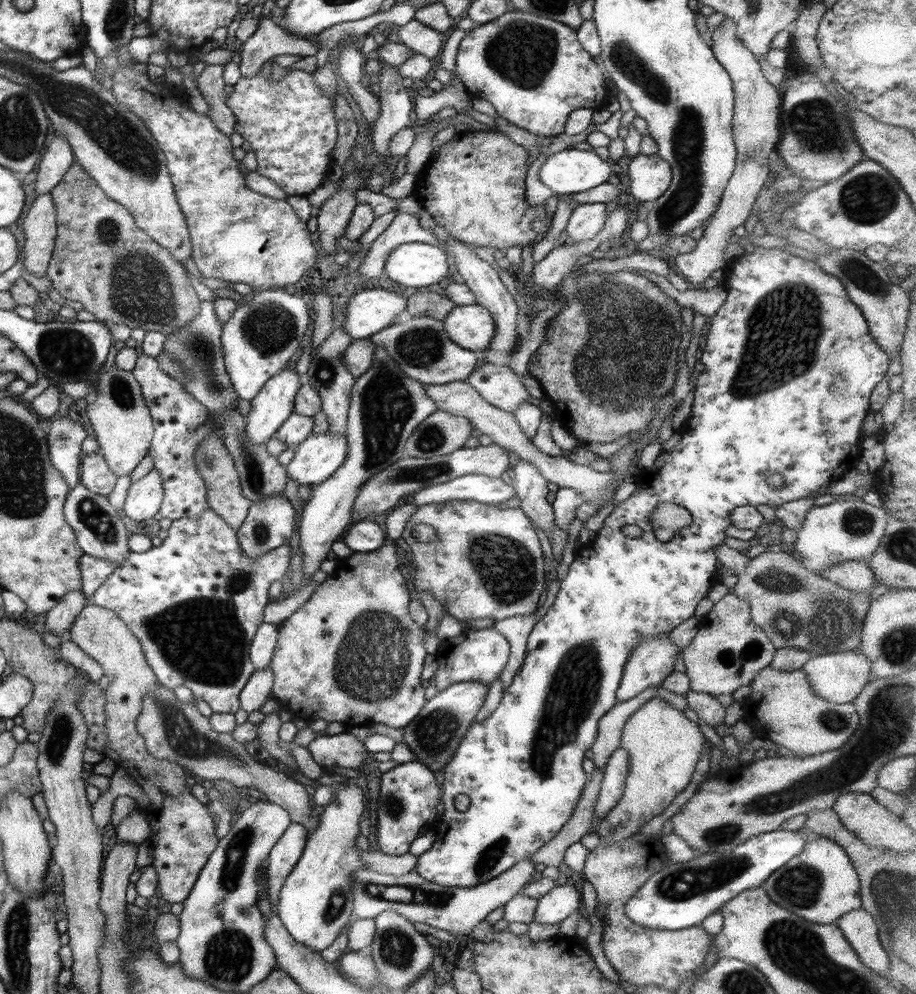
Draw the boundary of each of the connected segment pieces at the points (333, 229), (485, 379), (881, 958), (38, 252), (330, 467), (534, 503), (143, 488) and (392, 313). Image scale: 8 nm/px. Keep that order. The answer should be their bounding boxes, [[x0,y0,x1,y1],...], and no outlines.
[[317,174,364,255],[466,362,530,413],[836,907,890,978],[22,194,57,277],[286,434,347,486],[512,460,568,556],[122,468,164,521],[343,286,407,340]]

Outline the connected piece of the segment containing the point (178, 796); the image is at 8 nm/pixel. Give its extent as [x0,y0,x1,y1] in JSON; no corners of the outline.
[66,603,218,904]

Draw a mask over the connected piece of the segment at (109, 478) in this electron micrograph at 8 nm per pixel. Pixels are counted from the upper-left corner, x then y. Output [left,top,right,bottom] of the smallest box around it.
[80,451,117,496]

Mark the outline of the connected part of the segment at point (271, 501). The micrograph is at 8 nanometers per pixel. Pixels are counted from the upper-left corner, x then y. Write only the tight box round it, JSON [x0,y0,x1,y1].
[237,495,295,559]

